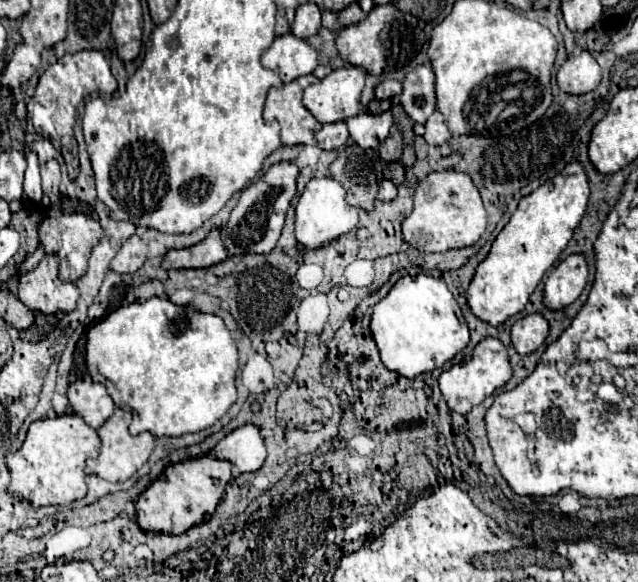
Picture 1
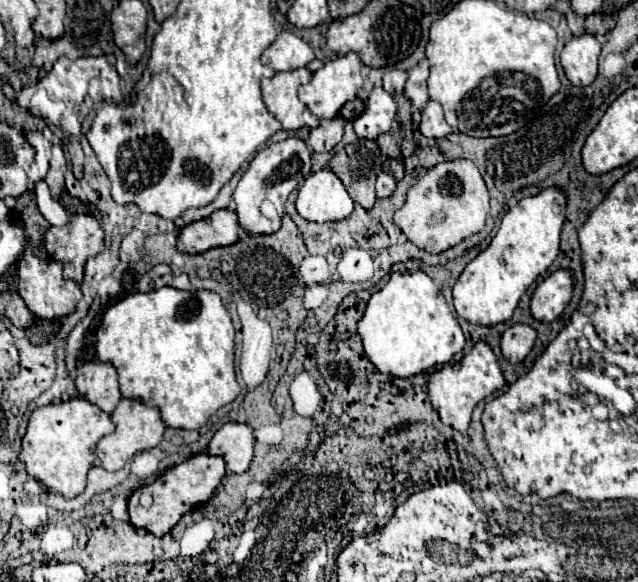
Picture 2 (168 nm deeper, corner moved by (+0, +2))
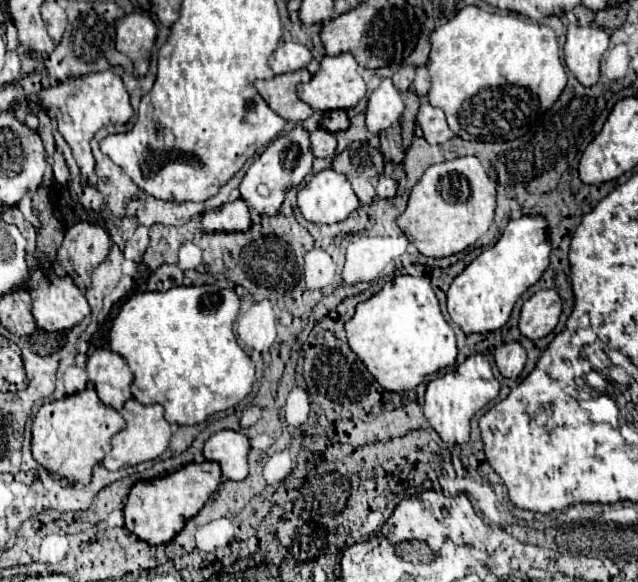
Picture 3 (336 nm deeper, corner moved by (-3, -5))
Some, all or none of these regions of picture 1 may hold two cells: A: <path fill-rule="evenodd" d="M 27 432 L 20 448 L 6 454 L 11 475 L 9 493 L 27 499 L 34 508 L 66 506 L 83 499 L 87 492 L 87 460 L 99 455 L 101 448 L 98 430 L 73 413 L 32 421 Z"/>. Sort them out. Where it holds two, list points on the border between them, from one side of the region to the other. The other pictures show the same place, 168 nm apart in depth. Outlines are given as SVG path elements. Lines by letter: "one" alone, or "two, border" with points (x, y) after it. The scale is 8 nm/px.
A: one

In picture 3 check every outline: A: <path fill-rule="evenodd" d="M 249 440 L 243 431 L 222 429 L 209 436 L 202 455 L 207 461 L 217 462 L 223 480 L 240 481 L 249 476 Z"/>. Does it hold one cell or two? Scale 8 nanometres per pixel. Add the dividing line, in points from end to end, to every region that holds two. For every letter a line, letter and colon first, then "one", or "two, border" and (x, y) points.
A: one

